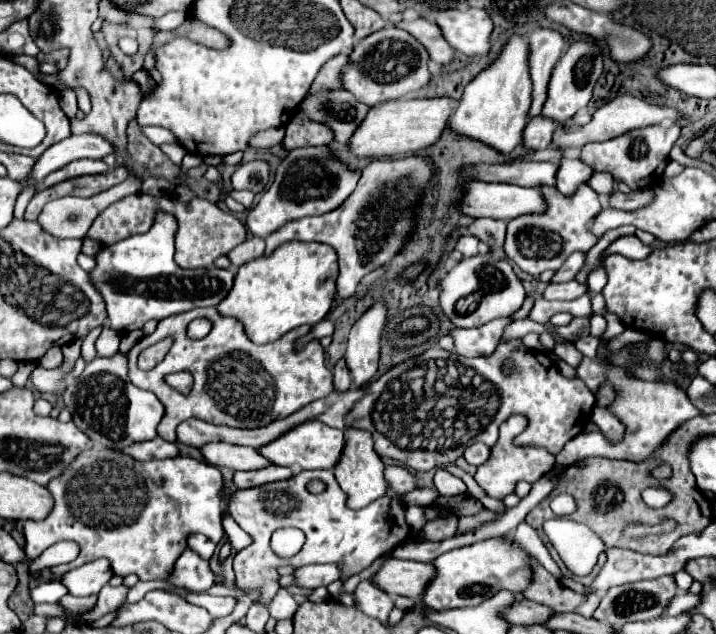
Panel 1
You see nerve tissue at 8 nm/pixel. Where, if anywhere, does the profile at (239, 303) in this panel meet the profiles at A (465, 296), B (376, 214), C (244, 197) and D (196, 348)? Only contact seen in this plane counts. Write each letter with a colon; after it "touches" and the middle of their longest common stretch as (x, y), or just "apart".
A: apart
B: touches (322, 243)
C: apart
D: touches (246, 332)

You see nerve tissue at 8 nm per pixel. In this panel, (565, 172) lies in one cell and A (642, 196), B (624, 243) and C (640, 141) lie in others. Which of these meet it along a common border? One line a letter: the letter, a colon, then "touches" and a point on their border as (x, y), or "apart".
A: apart
B: apart
C: touches (585, 163)

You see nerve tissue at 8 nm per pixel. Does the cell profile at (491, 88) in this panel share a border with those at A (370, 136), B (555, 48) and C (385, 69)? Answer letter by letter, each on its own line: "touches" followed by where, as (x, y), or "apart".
A: touches (451, 113)
B: touches (529, 75)
C: apart

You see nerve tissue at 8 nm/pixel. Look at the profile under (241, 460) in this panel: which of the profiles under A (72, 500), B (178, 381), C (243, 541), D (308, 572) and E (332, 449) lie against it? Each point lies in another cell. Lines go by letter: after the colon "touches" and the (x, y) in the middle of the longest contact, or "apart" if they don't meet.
A: touches (208, 462)
B: apart
C: apart
D: apart
E: touches (263, 457)

